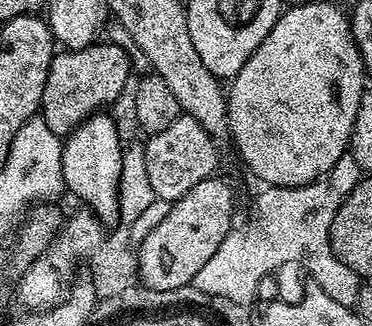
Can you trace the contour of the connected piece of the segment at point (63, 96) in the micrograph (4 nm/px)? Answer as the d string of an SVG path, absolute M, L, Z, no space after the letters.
M94 43L85 49L56 52L45 79L45 94L49 95L51 113L55 116L55 121L53 119L50 122L52 131L58 135L70 133L96 107L113 104L122 95L126 85L127 53L119 45Z

